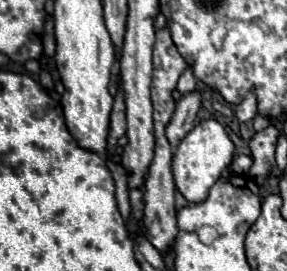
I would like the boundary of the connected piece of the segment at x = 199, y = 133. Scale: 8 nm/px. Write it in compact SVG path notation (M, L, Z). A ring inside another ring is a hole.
M206 120L196 124L174 150L172 174L174 174L178 192L188 202L202 202L208 196L208 190L212 188L212 184L220 178L222 170L232 162L232 156L234 156L234 144L228 138L222 124L218 124L216 120Z

